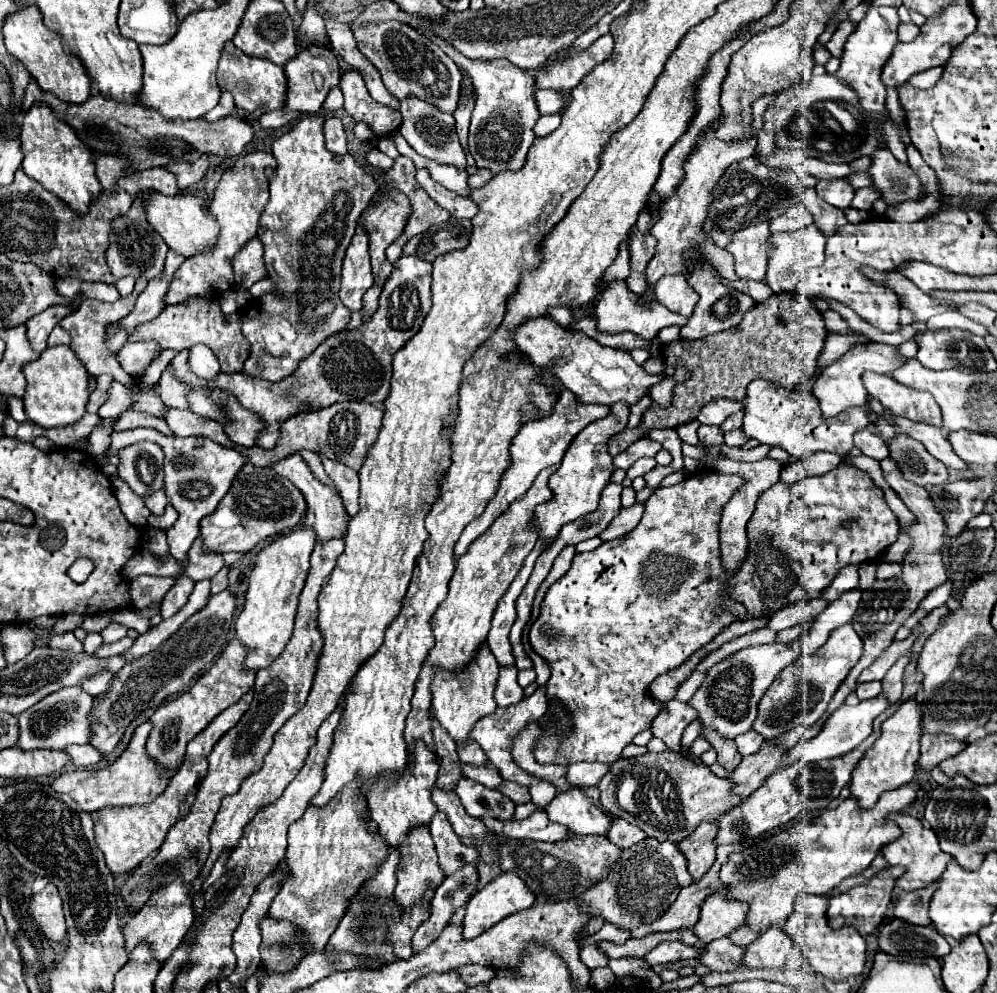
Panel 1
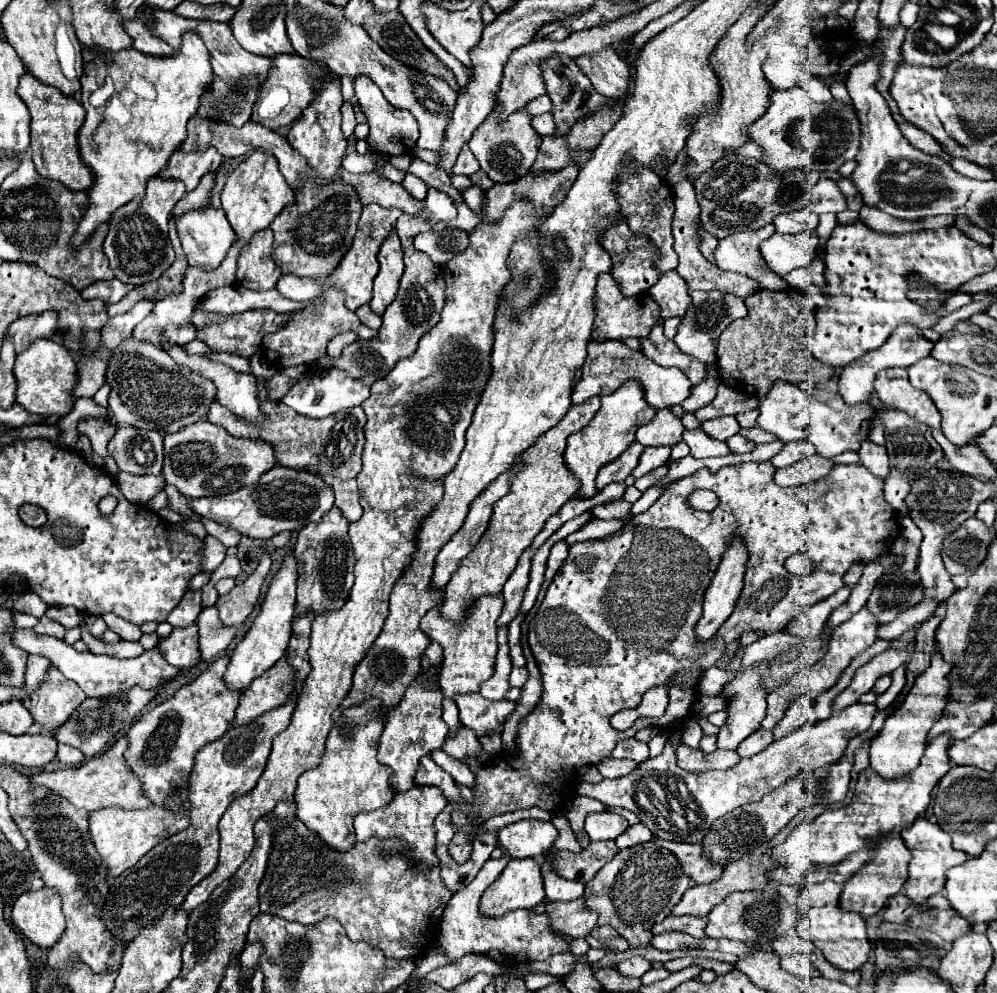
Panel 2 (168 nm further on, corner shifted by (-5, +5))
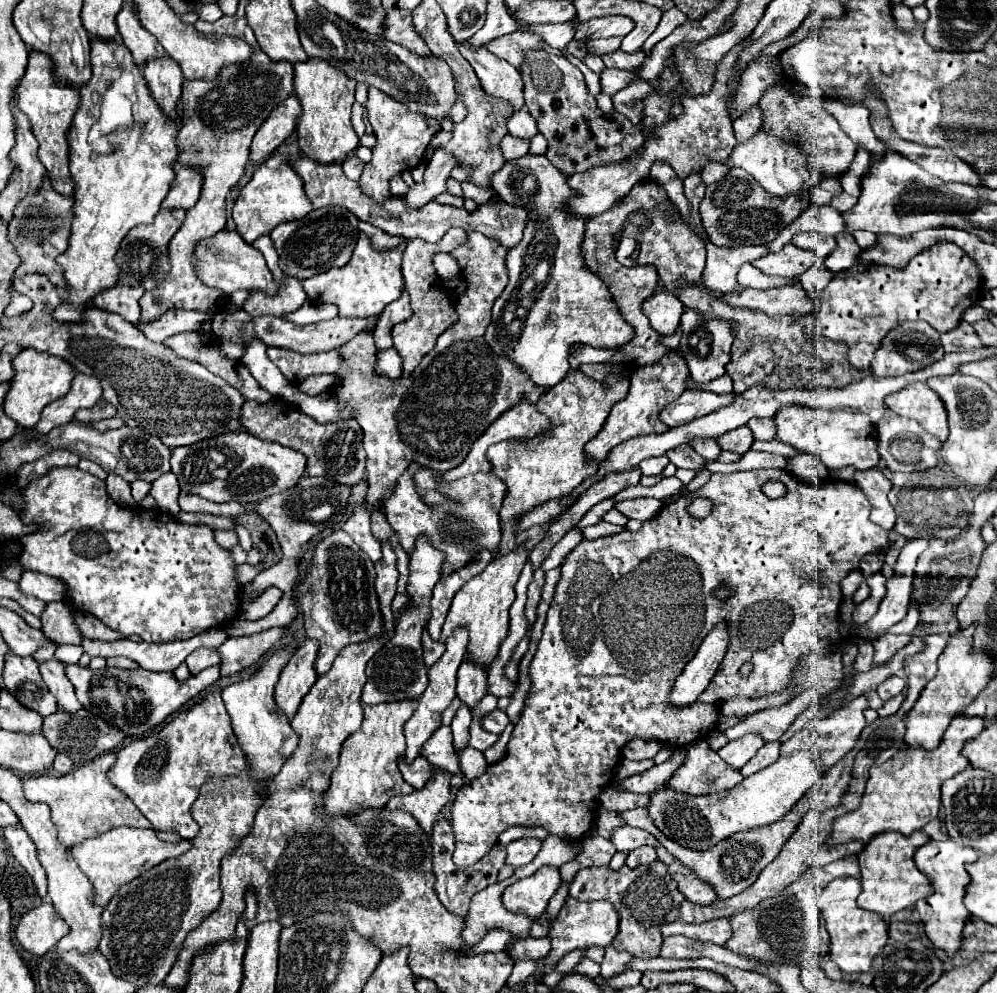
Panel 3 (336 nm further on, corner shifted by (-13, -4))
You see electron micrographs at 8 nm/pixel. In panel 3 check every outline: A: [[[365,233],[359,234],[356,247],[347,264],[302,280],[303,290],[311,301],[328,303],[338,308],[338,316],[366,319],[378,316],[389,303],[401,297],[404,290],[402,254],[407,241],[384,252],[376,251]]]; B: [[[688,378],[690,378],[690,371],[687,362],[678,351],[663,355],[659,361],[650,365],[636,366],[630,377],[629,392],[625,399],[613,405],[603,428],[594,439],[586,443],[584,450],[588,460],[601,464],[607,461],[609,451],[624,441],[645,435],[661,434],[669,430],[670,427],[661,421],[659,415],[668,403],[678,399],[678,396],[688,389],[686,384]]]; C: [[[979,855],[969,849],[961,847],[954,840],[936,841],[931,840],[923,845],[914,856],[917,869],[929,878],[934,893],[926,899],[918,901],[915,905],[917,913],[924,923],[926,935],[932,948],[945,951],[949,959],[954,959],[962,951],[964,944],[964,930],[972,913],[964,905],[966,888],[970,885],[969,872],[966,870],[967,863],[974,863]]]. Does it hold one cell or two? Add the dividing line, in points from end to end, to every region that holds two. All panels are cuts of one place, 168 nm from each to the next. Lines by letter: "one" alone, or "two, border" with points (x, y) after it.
A: one
B: one
C: one

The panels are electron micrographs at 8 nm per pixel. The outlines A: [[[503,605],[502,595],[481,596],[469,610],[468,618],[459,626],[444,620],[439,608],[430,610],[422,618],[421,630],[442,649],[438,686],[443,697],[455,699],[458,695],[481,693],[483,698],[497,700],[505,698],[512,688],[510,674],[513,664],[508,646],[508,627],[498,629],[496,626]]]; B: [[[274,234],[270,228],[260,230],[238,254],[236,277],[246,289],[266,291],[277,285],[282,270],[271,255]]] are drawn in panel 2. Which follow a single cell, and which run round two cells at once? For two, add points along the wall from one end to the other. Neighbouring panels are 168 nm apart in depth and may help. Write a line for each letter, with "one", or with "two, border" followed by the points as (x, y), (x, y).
A: two, border (498, 629), (496, 632), (497, 651), (494, 669), (492, 675), (480, 685), (480, 692)
B: one

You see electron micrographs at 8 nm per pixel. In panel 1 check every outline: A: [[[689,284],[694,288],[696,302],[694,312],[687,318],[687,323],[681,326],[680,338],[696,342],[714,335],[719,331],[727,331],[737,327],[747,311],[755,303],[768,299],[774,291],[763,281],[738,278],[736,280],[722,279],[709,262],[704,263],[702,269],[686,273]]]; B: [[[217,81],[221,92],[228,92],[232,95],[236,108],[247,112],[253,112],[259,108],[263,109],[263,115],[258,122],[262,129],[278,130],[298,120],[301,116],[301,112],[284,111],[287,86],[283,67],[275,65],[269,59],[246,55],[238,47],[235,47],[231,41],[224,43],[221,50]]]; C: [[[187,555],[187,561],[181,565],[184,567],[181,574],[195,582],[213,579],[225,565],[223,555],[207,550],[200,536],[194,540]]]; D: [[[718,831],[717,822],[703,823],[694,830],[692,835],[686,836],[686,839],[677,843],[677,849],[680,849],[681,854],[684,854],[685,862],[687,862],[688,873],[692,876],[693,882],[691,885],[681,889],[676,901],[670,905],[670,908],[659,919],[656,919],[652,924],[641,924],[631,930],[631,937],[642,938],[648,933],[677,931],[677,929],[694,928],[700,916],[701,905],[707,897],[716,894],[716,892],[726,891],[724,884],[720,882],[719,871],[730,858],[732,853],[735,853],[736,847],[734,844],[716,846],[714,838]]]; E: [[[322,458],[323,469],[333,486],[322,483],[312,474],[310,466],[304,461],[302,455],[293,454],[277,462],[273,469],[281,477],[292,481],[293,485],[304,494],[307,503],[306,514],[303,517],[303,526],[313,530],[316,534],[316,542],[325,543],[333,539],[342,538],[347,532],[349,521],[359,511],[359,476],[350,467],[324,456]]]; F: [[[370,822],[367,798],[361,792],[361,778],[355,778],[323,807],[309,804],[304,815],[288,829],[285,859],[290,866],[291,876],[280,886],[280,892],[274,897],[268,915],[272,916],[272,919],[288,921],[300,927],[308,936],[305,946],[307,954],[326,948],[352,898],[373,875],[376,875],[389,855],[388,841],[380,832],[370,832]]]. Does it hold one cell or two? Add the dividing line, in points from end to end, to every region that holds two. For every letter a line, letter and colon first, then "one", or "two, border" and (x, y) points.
A: two, border (724, 279), (730, 287), (747, 294), (755, 302)
B: one
C: one
D: two, border (717, 846), (711, 867), (698, 881), (693, 882)
E: two, border (333, 485), (340, 495), (342, 504), (350, 518)
F: one

